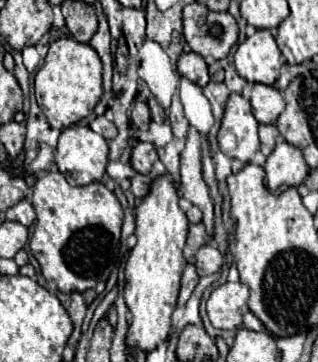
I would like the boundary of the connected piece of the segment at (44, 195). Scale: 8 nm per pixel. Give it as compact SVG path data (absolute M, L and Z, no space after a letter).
M60 172L40 174L32 190L38 218L30 250L40 264L42 276L62 292L86 292L88 288L96 288L98 282L106 282L120 250L124 212L118 198L100 182L74 188Z

